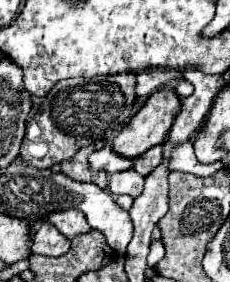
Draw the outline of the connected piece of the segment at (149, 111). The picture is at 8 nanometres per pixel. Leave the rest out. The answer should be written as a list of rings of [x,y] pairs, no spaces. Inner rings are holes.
[[[174,90],[154,92],[136,116],[120,130],[112,150],[124,158],[138,158],[156,144],[162,144],[180,110],[180,98]]]

